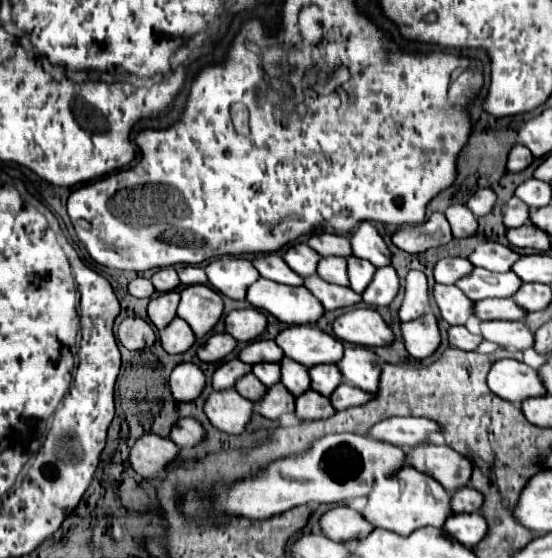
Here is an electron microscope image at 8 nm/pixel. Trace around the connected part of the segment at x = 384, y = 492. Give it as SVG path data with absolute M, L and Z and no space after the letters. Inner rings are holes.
M406 465L400 467L400 471L394 471L392 475L374 479L374 485L368 493L368 505L360 513L374 527L388 529L398 535L410 535L412 531L428 525L440 529L446 517L452 515L452 509L450 495L440 483Z

